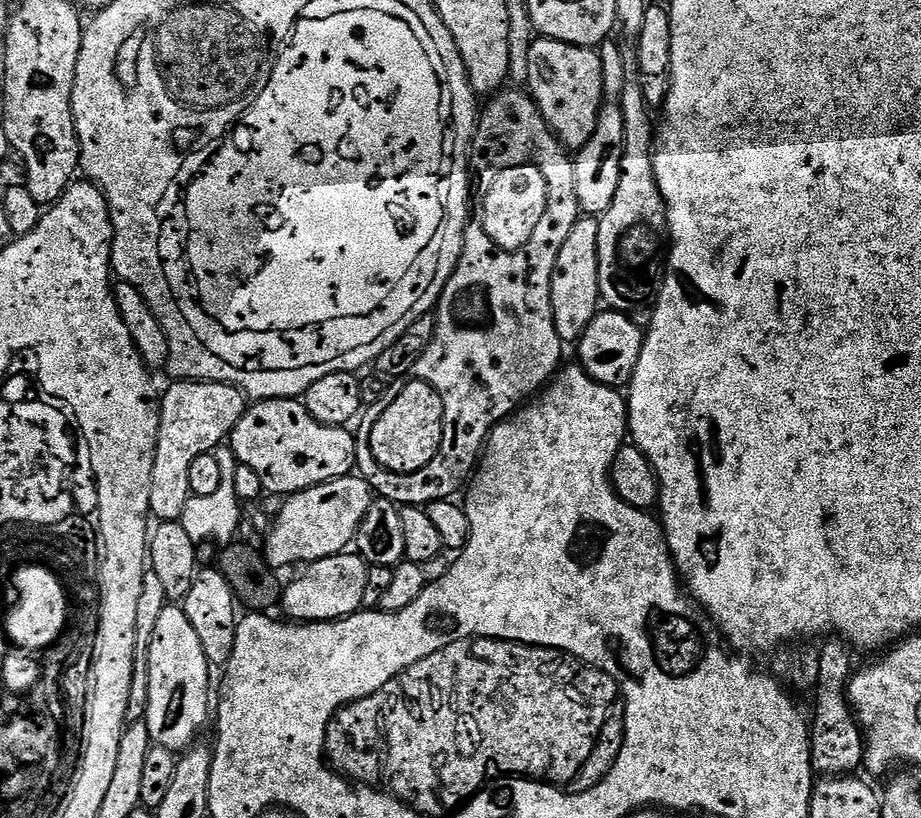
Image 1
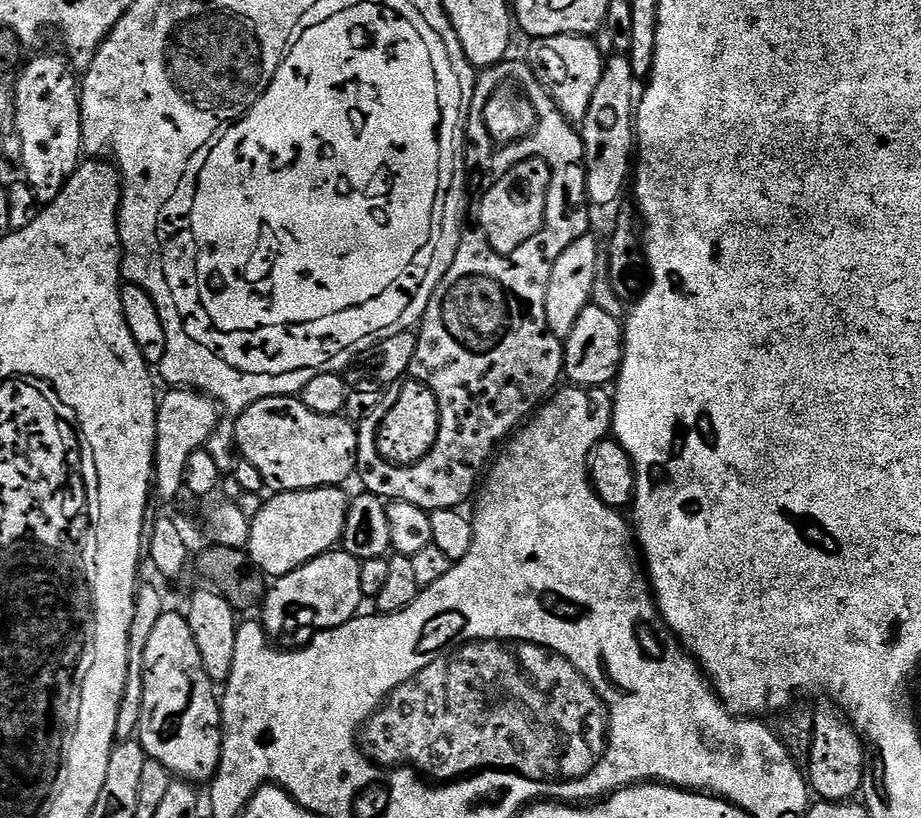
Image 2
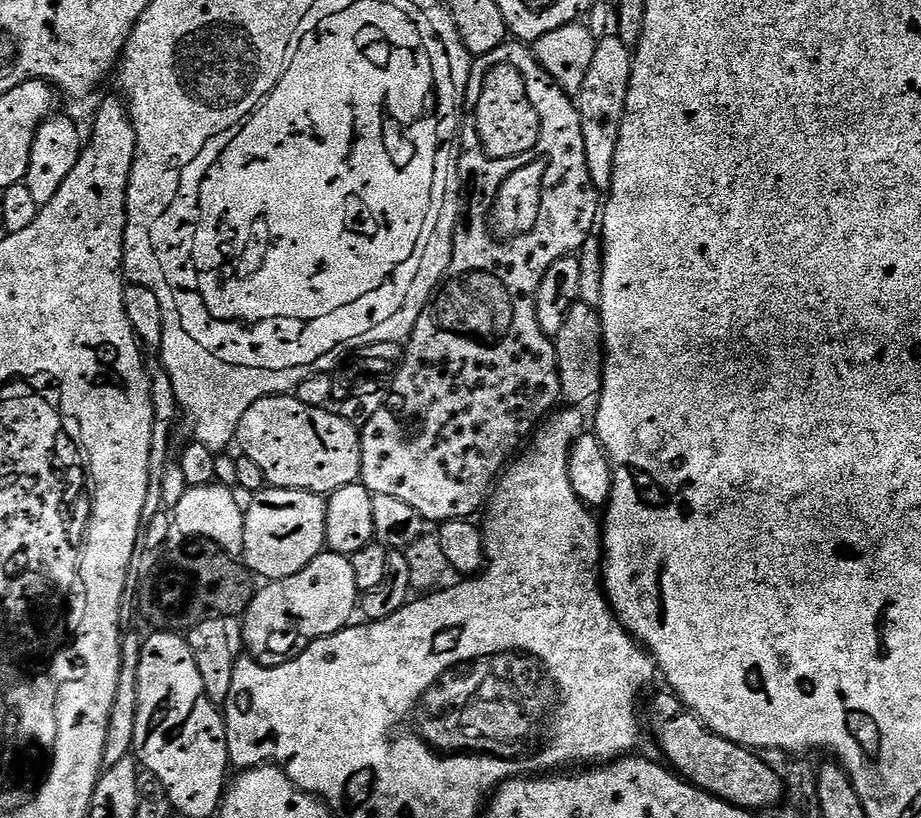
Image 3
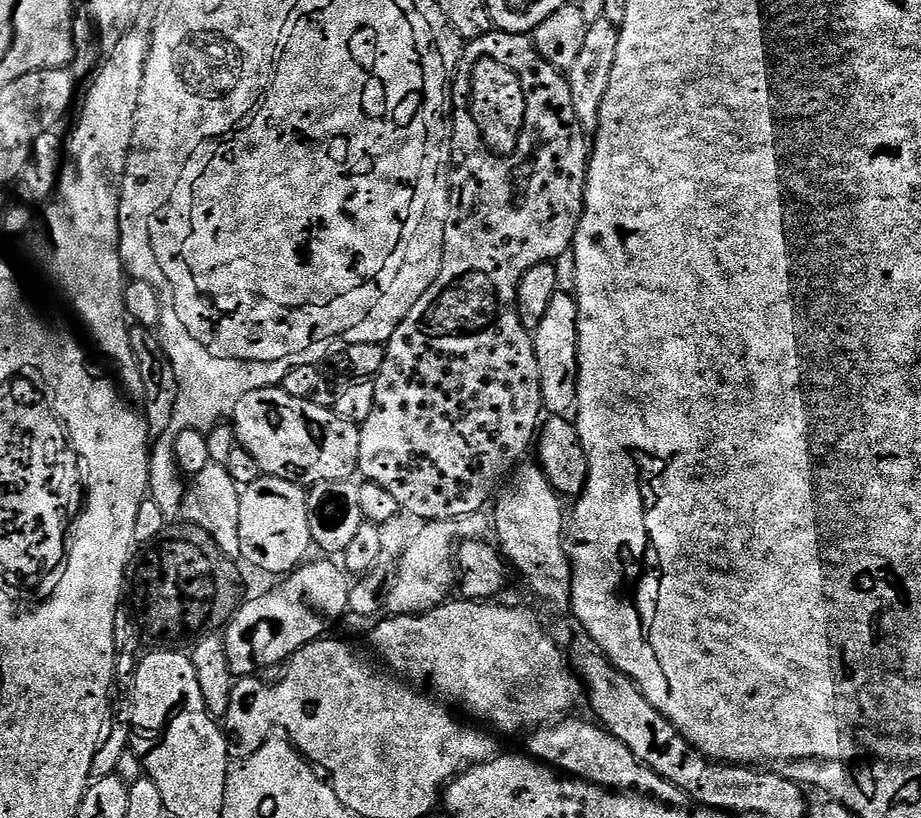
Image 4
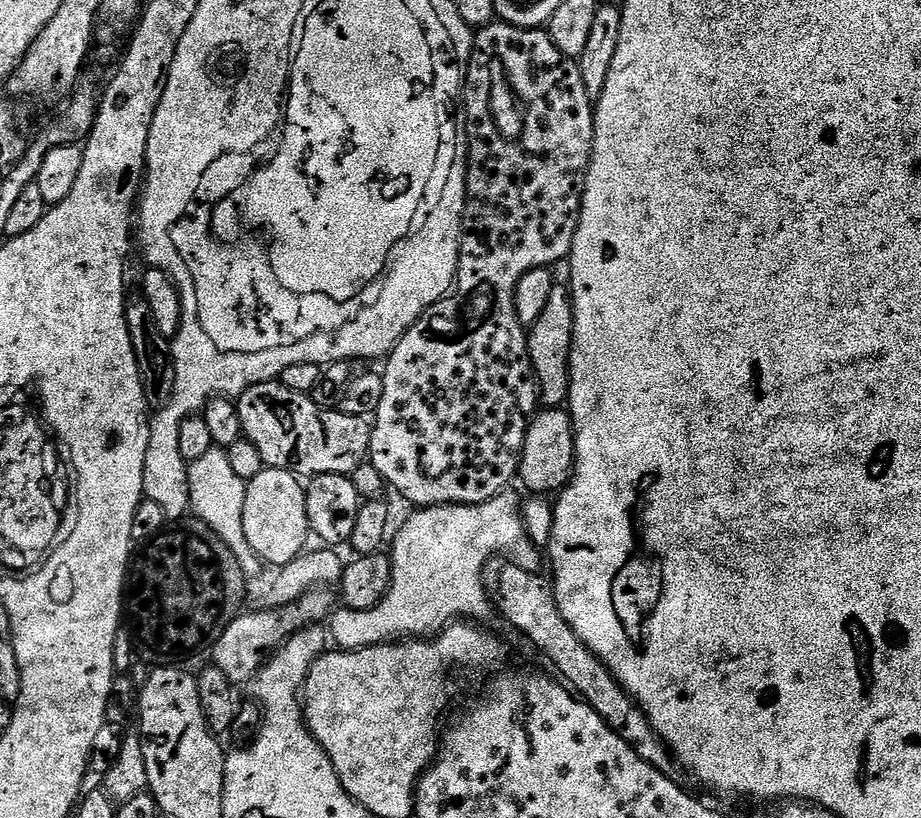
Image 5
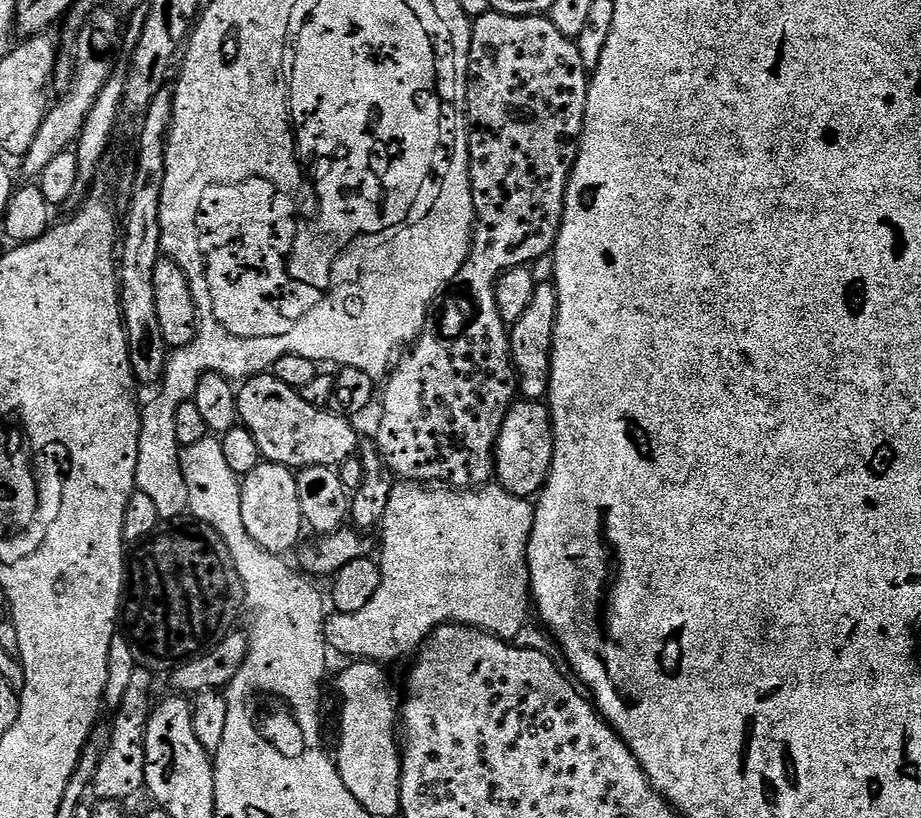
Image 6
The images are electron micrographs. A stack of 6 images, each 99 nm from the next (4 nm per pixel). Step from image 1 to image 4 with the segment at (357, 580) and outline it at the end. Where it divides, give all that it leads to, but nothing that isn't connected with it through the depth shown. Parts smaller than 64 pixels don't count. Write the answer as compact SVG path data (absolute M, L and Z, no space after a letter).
M320 559L297 568L280 582L285 584L270 589L265 596L245 599L228 621L222 635L233 677L256 676L263 673L263 668L276 668L291 661L304 645L321 639L328 624L345 619L353 577L339 563L336 565L335 559Z

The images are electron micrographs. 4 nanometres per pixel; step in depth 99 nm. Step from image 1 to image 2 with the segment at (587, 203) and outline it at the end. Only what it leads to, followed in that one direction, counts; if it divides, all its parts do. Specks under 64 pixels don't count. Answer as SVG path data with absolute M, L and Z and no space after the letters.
M613 54L604 62L602 79L594 89L594 98L590 101L590 110L579 129L580 139L584 142L584 169L586 170L586 194L589 205L608 208L624 192L624 183L629 183L630 173L634 168L634 121L638 103L638 77L630 66L627 55Z

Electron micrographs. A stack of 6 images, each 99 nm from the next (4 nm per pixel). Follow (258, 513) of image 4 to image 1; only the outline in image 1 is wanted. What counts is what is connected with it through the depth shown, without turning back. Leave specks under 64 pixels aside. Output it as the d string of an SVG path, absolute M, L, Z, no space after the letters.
M349 474L307 488L301 492L294 492L283 501L284 504L277 514L276 520L271 521L267 529L268 541L262 544L264 559L273 569L281 570L287 564L301 564L307 566L331 556L341 555L344 548L353 543L359 524L366 518L367 511L374 499L374 488L367 484L357 474Z

